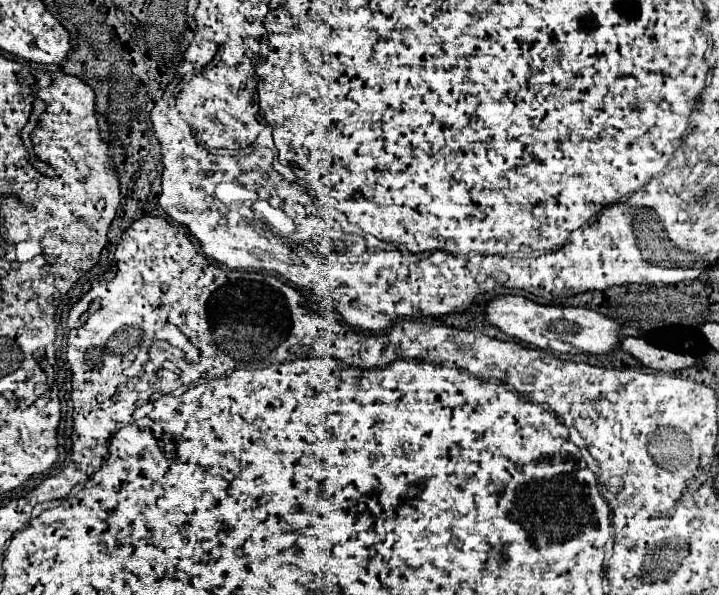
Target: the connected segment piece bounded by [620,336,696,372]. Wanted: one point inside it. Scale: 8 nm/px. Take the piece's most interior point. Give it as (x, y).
(658, 358)

